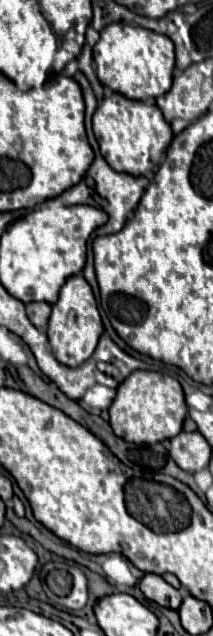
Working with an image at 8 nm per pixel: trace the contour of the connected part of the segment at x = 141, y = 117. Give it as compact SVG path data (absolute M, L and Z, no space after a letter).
M112 93L98 105L92 119L92 131L100 145L102 157L106 157L106 163L120 173L130 173L134 177L160 165L172 141L172 129L156 105L132 101L120 93Z

